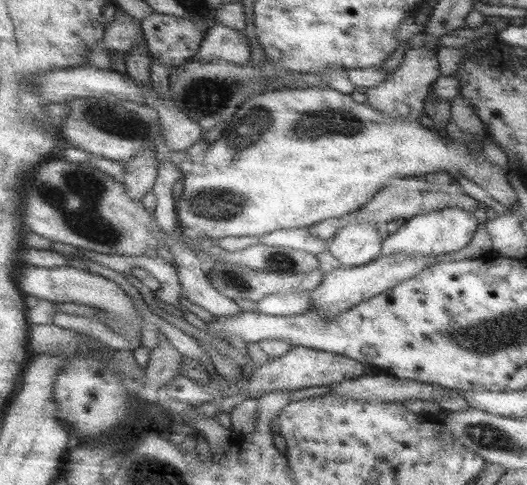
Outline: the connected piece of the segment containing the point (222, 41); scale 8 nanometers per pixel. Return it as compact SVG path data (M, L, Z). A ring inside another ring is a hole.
M218 22L205 32L200 46L200 51L188 58L186 63L220 59L245 65L252 54L250 38L245 31L240 32Z

